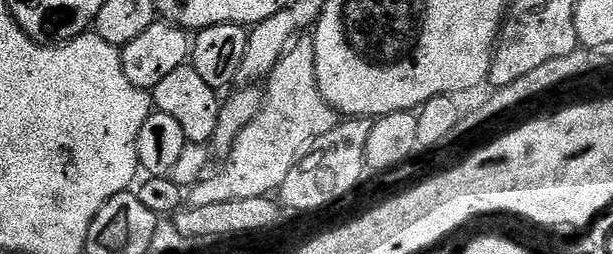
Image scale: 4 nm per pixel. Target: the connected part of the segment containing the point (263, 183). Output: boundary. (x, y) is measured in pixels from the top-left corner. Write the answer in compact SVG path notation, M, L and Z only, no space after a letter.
M302 35L286 49L269 76L265 78L264 96L258 114L240 131L232 151L221 162L219 173L203 176L197 185L189 186L189 208L208 207L211 203L228 203L232 199L256 199L277 194L288 171L306 156L320 135L328 135L340 120L320 95L316 79L314 38Z

